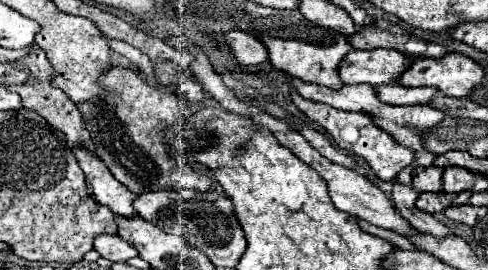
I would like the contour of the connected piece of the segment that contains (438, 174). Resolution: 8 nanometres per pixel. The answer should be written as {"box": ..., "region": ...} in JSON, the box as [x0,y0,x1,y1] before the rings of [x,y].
{"box":[412,167,442,193],"region":[[[416,167],[412,171],[412,189],[418,193],[436,193],[442,189],[442,171],[438,167]]]}

